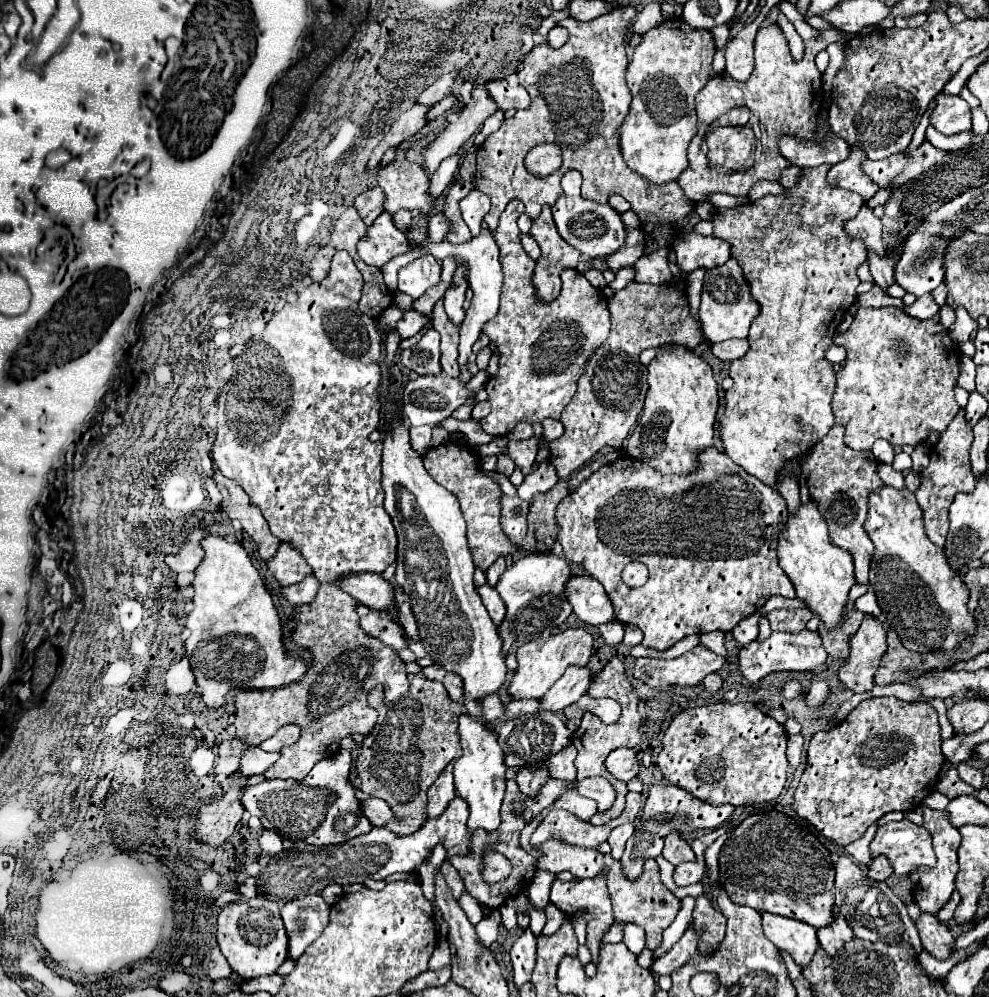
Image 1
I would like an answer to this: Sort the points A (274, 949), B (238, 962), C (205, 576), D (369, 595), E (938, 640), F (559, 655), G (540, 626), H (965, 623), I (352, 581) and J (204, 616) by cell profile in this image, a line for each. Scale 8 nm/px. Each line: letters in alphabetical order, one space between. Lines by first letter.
A B
C J
D I
E H
F
G

